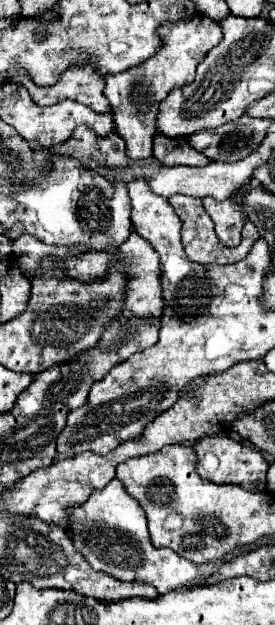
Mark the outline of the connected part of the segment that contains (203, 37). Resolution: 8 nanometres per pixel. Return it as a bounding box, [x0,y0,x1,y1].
[105,16,223,160]

